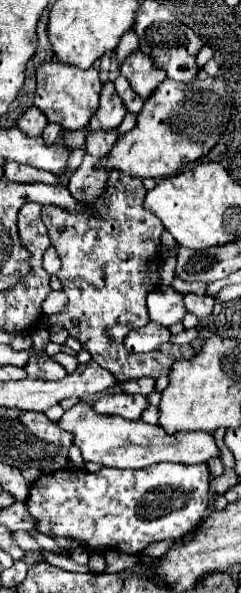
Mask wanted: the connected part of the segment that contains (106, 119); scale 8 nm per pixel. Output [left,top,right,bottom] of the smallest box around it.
[95,81,127,129]

